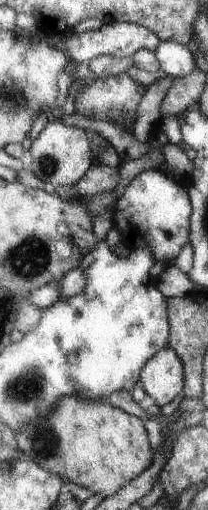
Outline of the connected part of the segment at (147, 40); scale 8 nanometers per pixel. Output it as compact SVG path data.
M110 21L104 22L100 28L89 30L80 34L73 34L65 38L63 48L70 60L80 64L86 64L92 58L99 55L111 55L119 58L130 57L133 52L139 49L147 49L153 52L159 46L159 38L144 26L132 22Z

